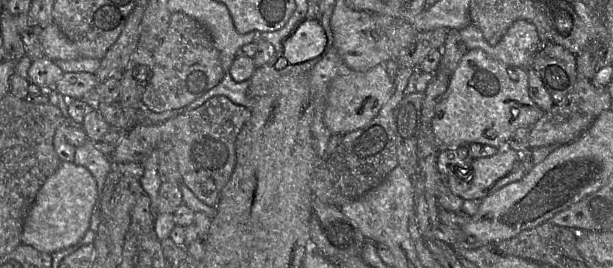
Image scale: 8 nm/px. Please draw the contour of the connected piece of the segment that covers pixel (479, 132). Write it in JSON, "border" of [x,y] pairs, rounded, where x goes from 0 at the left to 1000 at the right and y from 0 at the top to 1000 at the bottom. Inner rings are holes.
{"border":[[[785,183],[763,187],[737,276],[721,373],[710,403],[705,478],[723,552],[765,545],[770,534],[824,552],[827,526],[848,474],[869,470],[887,425],[863,358],[861,261],[817,235]]]}

